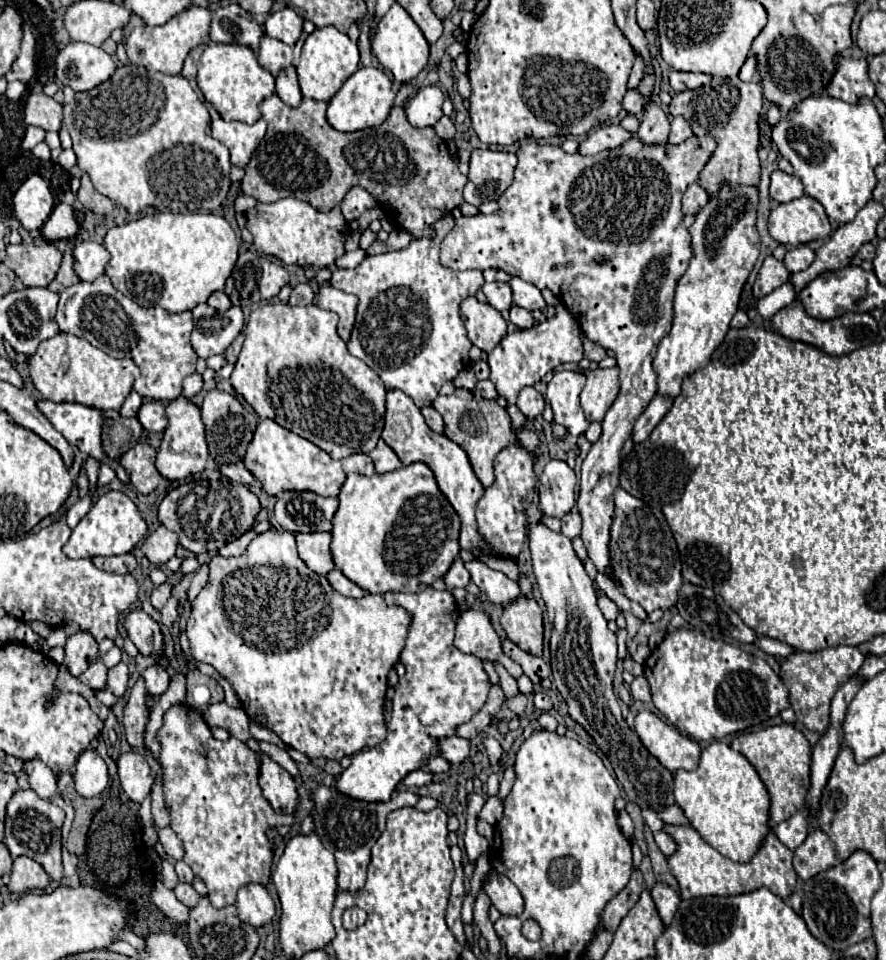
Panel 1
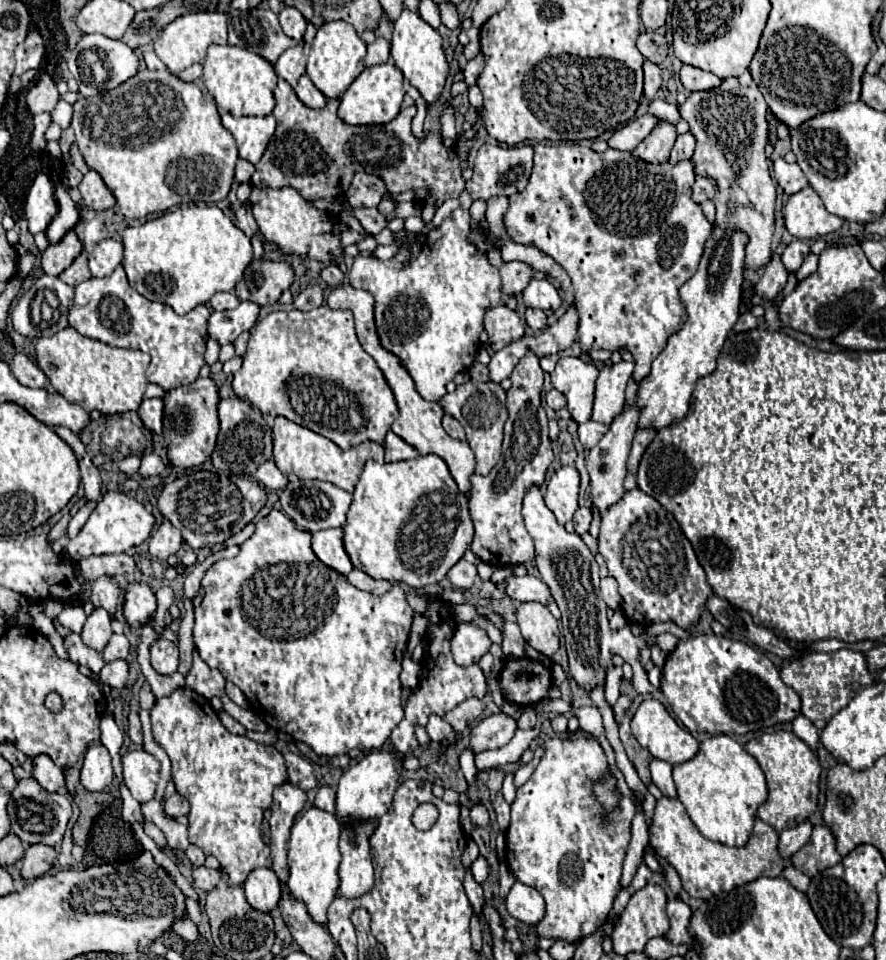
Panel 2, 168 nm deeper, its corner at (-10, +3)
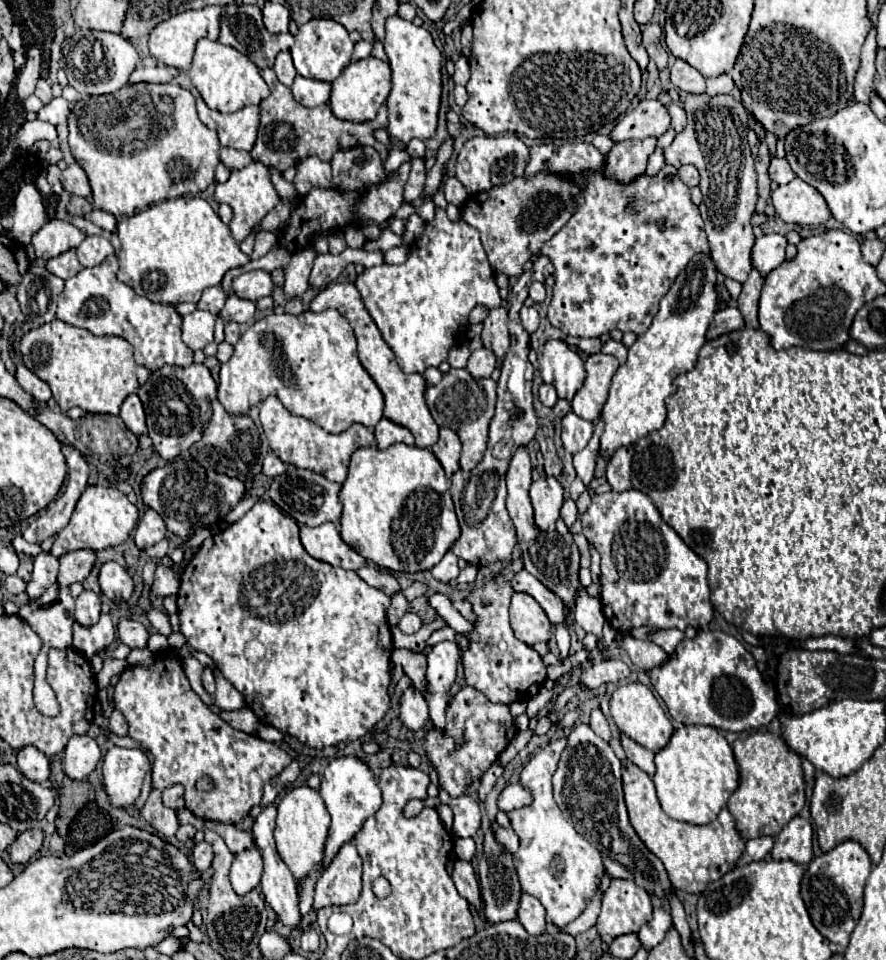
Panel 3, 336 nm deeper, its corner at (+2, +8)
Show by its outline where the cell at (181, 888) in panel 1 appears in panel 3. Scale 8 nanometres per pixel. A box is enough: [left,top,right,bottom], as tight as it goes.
[192,841,214,873]

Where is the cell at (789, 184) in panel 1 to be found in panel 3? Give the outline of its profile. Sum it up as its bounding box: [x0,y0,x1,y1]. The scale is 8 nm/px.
[768,157,796,185]

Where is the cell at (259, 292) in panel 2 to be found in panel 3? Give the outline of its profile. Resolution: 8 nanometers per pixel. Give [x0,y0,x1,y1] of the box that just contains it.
[232,271,274,301]

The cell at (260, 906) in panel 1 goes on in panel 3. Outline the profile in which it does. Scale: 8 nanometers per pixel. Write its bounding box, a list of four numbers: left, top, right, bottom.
[230,847,262,895]

